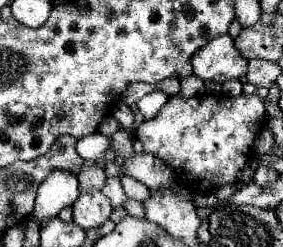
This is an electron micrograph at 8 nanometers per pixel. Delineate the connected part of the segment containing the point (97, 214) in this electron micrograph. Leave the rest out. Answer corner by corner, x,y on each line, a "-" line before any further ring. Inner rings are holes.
89,191
85,195
79,195
73,203
73,223
91,229
103,225
111,215
109,199
101,191

